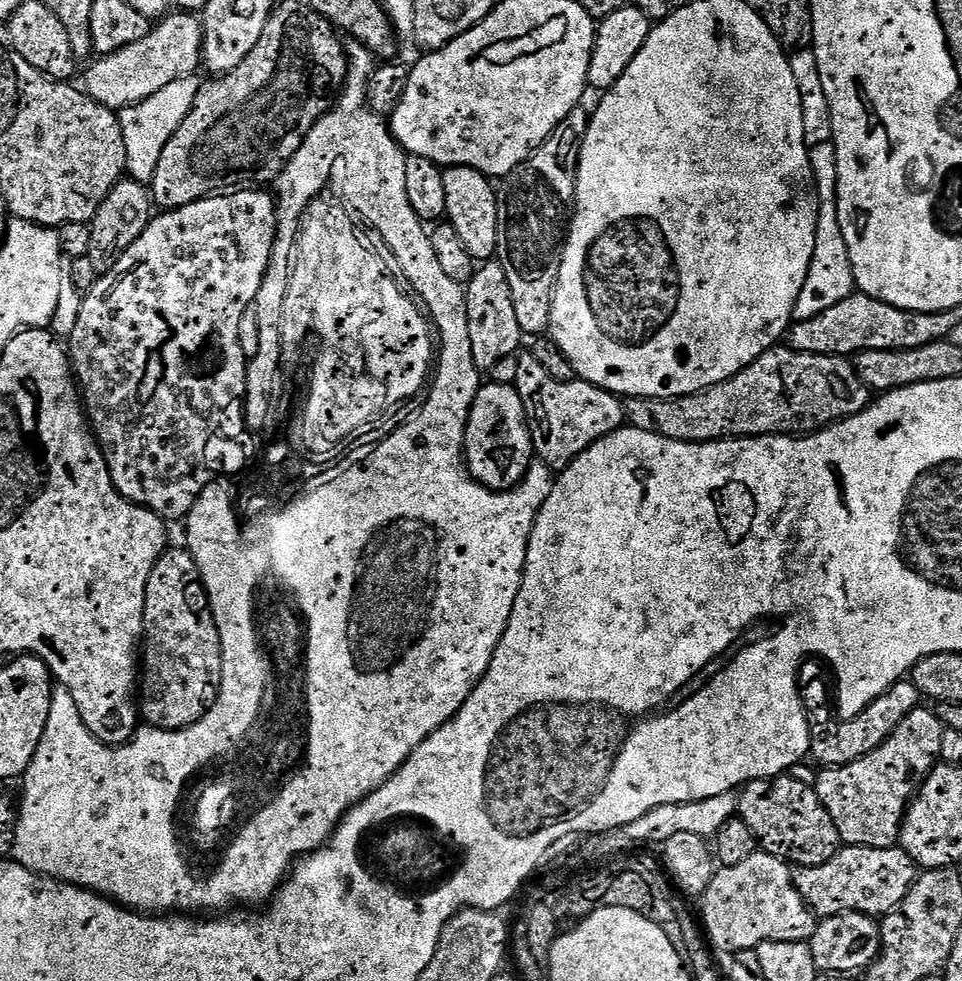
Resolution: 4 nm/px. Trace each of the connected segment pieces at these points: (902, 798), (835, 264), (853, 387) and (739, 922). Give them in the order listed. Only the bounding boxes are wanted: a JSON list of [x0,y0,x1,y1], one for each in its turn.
[[814,706,944,848],[793,140,857,321],[623,346,870,444],[702,850,818,952]]

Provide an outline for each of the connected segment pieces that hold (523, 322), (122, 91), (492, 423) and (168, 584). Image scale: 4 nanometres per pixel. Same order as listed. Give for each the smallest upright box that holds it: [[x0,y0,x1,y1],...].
[[495,106,589,338],[83,10,204,109],[464,383,534,492],[138,547,222,732]]

